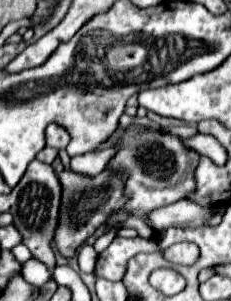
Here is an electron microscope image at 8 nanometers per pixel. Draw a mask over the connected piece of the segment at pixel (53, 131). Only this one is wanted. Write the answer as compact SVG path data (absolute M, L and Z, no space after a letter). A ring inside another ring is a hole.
M49 124L45 134L47 134L47 146L53 146L59 150L59 148L65 148L69 144L69 134L59 124Z

